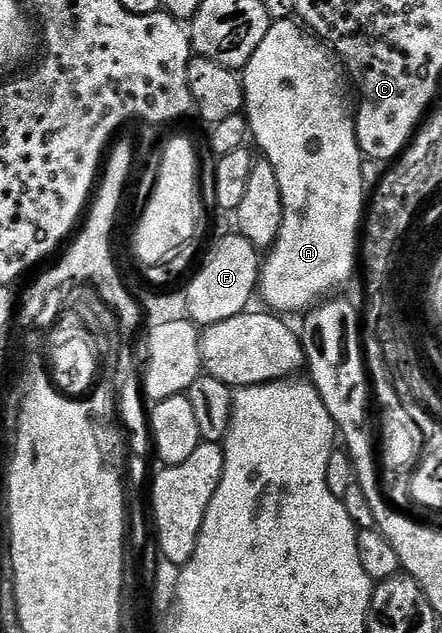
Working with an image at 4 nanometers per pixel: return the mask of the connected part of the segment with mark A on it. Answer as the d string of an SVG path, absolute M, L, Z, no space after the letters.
M295 21L272 22L269 33L265 33L265 41L261 41L261 45L257 45L257 53L253 53L253 57L248 61L246 67L242 68L241 78L249 135L253 143L255 139L256 145L263 150L260 151L262 158L270 161L277 173L277 181L281 185L281 205L283 206L281 229L277 233L275 244L266 252L259 269L257 295L260 300L263 298L268 303L266 306L272 312L282 313L284 316L295 315L298 311L306 313L320 301L334 296L338 292L335 291L338 287L345 286L354 275L355 278L357 275L357 252L361 247L361 224L365 219L365 195L363 199L363 163L365 164L365 156L359 150L359 142L355 136L355 116L352 104L347 104L349 83L345 78L345 71L340 60L314 34L308 33Z

